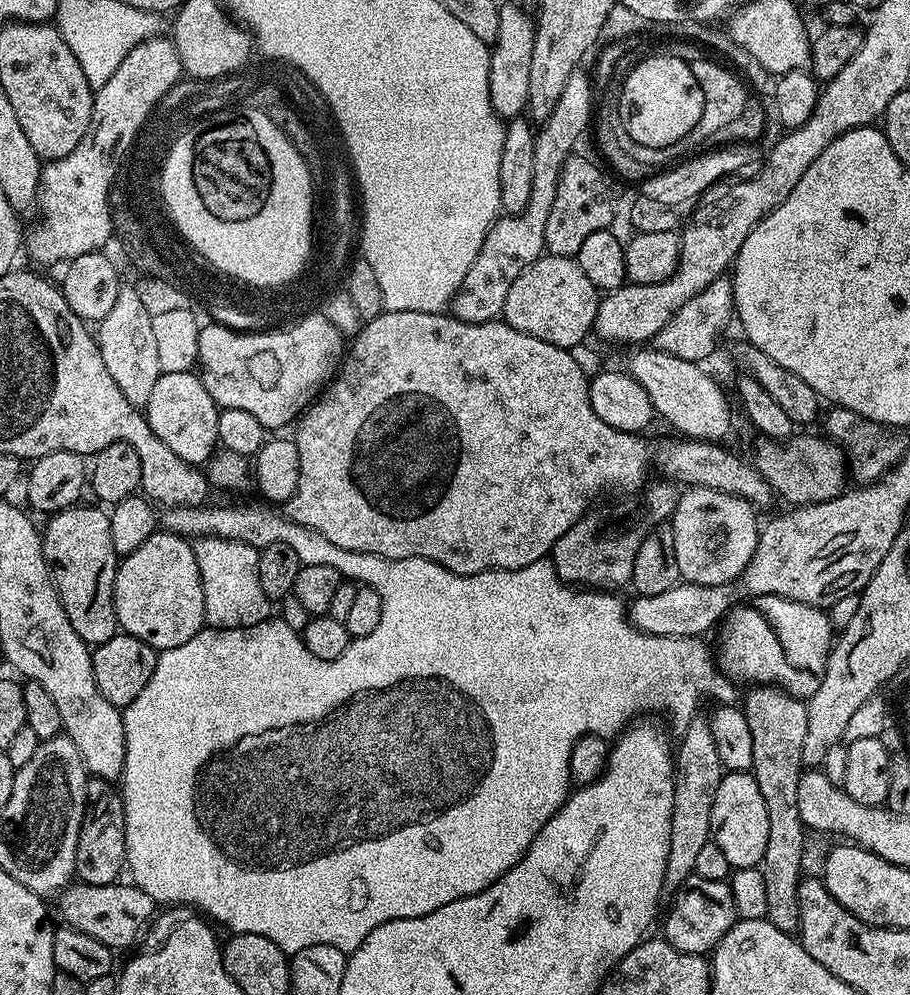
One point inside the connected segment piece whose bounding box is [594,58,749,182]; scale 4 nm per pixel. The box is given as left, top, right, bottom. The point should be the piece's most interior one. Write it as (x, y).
(723, 92)

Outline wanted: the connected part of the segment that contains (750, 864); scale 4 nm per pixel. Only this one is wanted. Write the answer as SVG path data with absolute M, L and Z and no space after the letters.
M725 771L723 778L718 782L718 794L714 794L714 810L710 810L711 843L722 850L729 869L755 868L766 854L766 837L770 835L770 821L766 819L766 801L758 791L758 782L752 777L751 771Z

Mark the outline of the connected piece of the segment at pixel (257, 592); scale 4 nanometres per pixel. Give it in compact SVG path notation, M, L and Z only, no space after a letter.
M201 536L192 544L202 578L204 619L214 628L249 628L269 619L270 601L258 578L260 549L221 536Z

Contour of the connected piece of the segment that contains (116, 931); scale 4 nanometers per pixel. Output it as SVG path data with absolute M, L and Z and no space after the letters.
M83 882L73 883L59 893L60 916L65 925L98 938L107 948L119 950L128 948L140 936L140 931L148 924L152 916L154 901L131 882L117 882L106 886L94 886Z

